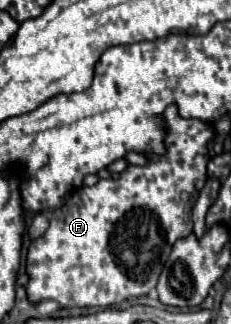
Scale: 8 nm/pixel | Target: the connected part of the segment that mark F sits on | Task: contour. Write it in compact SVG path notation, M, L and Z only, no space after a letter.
M169 106L163 112L163 118L167 122L167 152L163 156L153 156L145 166L129 166L117 180L101 180L95 186L83 186L65 202L65 206L49 214L47 232L33 240L27 250L29 282L25 288L29 302L37 304L43 300L55 300L61 308L107 308L129 298L145 296L157 286L159 272L171 246L193 232L191 206L195 204L199 190L205 186L209 142L213 140L211 124L179 118L175 106Z

